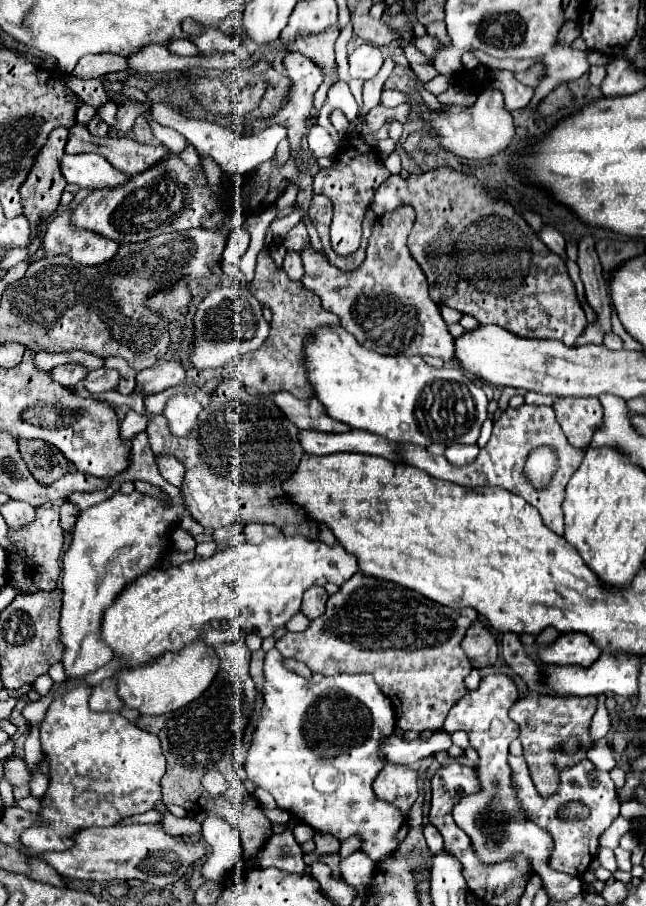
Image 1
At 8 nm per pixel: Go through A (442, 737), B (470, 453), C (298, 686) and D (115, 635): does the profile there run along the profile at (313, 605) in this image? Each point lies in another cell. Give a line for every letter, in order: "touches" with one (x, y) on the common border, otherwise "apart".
A: apart
B: apart
C: apart
D: touches (304, 592)

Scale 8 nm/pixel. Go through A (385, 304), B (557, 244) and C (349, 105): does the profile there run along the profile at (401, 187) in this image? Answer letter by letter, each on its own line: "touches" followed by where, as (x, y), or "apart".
A: touches (409, 249)
B: touches (549, 248)
C: apart

